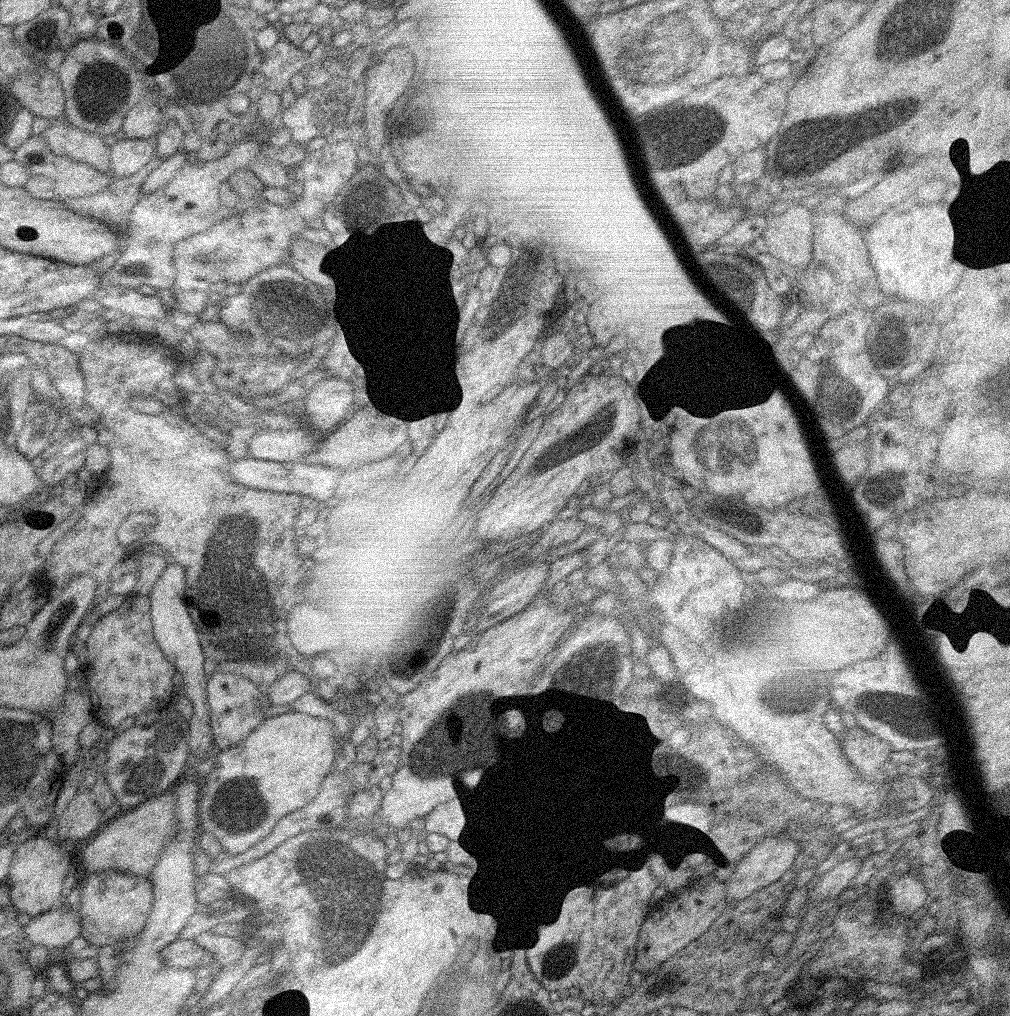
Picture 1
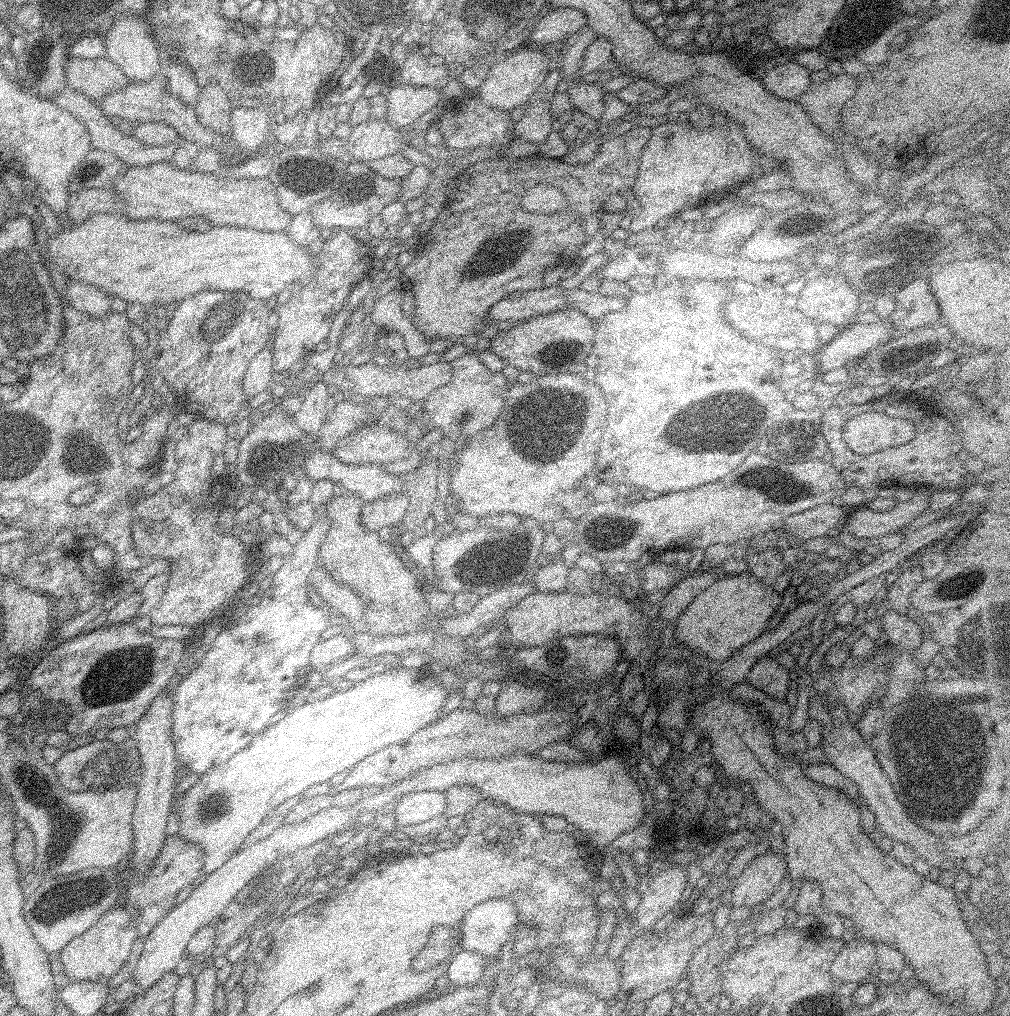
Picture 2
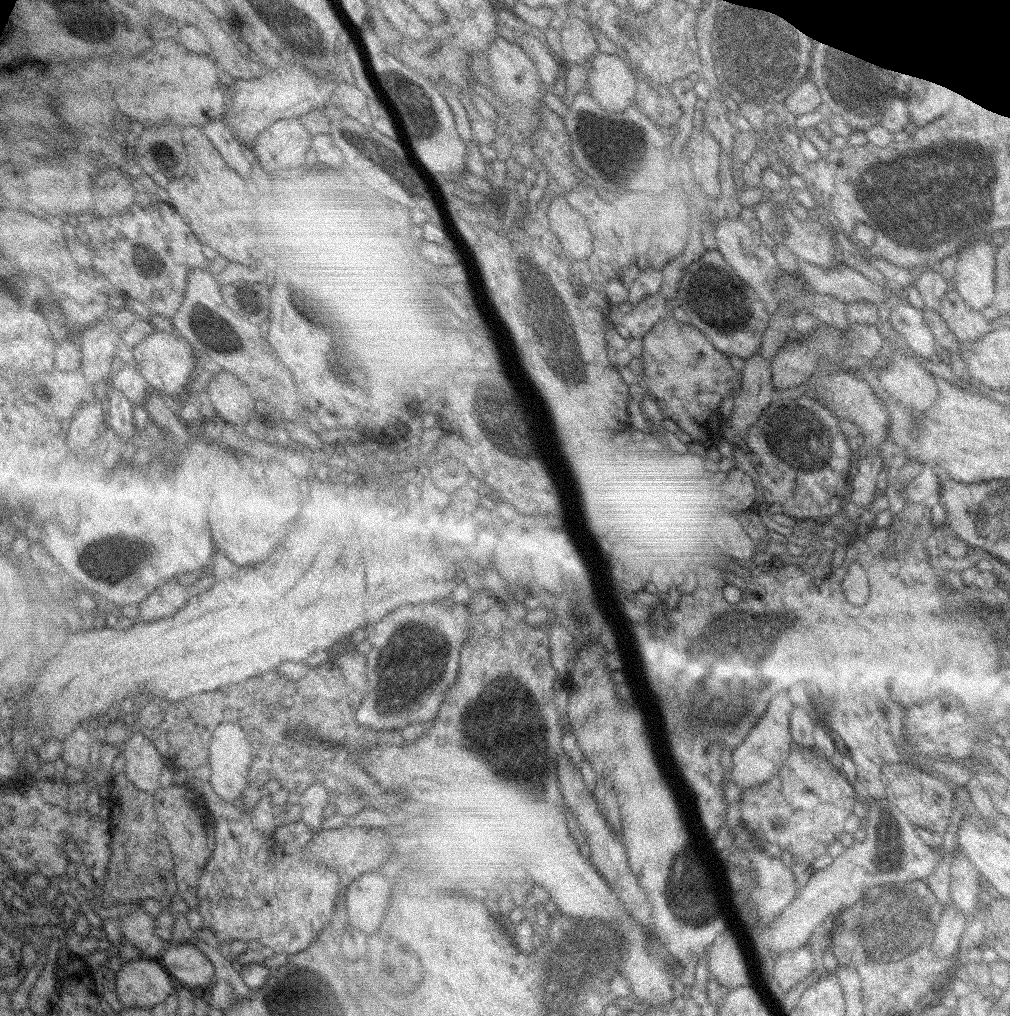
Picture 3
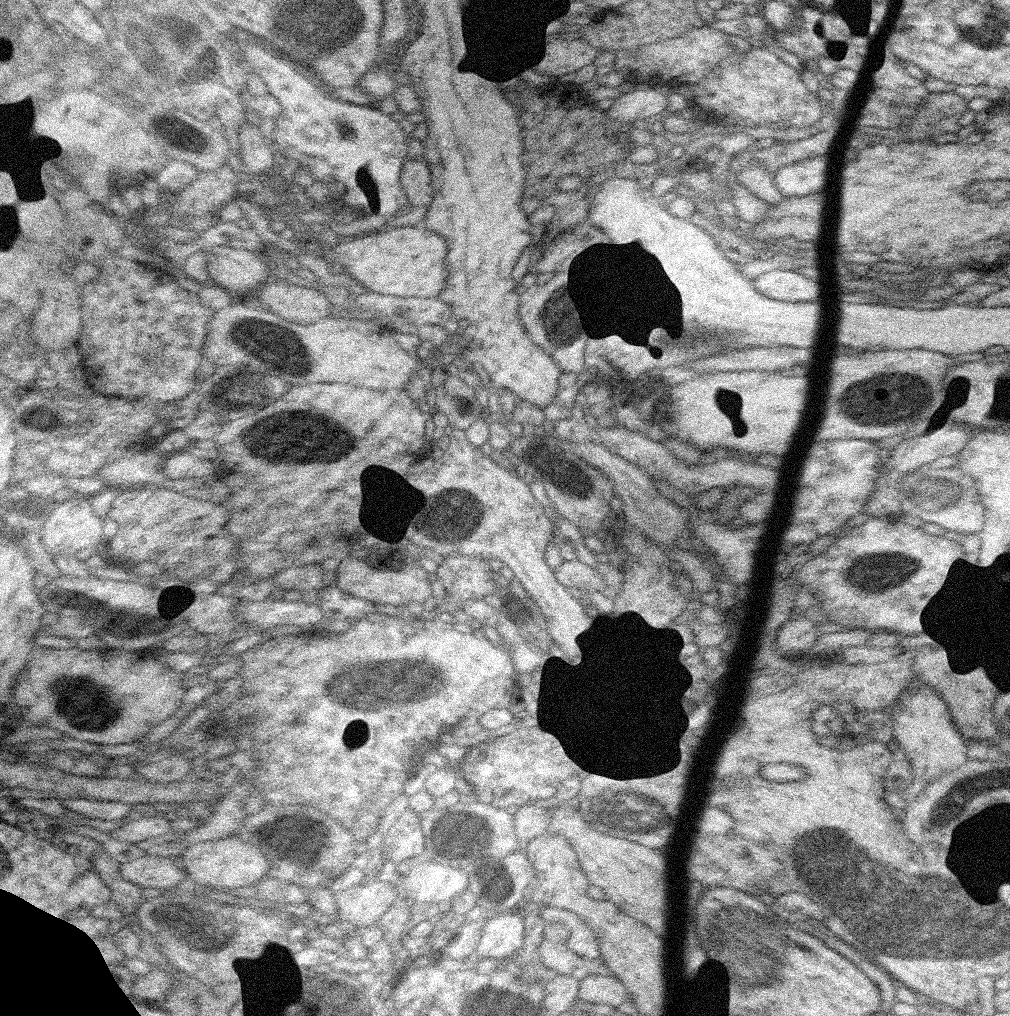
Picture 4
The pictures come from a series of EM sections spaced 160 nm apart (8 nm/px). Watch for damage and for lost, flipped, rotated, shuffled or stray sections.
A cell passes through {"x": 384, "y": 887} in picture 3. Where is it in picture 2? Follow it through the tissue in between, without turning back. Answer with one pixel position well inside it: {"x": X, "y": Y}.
{"x": 484, "y": 928}

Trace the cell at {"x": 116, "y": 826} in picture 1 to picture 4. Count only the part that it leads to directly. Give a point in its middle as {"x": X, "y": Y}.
{"x": 986, "y": 395}

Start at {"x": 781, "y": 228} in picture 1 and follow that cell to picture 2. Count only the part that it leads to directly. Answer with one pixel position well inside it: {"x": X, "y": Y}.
{"x": 830, "y": 300}

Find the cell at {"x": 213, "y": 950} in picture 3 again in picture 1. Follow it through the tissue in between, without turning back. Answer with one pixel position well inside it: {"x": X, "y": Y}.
{"x": 706, "y": 976}

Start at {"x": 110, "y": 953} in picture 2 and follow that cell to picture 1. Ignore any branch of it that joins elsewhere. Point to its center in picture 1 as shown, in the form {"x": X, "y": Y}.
{"x": 113, "y": 907}

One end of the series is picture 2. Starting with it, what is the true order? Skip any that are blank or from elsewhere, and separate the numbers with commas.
2, 4, 3, 1

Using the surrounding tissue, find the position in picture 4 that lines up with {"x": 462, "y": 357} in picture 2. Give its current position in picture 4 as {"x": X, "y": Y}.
{"x": 462, "y": 615}

